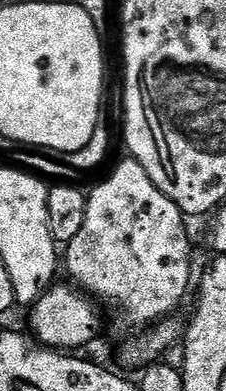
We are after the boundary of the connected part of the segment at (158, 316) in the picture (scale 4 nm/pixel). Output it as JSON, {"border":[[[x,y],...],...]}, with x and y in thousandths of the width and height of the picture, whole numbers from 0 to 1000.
{"border":[[[558,409],[535,414],[482,445],[469,465],[447,465],[407,488],[385,496],[394,519],[385,522],[385,563],[367,573],[367,583],[350,591],[350,604],[332,604],[332,614],[314,614],[279,639],[279,680],[305,688],[305,701],[327,711],[319,719],[336,724],[363,744],[389,747],[398,754],[425,757],[434,765],[469,762],[509,790],[535,801],[535,813],[571,834],[606,834],[602,839],[655,839],[739,813],[779,806],[788,798],[783,780],[819,762],[819,749],[836,742],[836,598],[819,591],[823,550],[805,547],[796,532],[770,522],[739,501],[721,501],[721,491],[704,491],[704,481],[686,481],[686,471],[668,460],[668,450],[650,450],[650,440],[633,440],[633,430],[611,414]]]}

